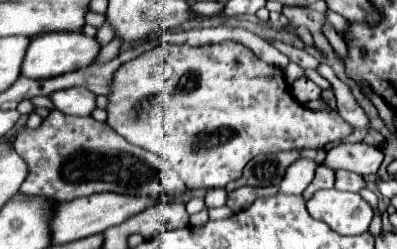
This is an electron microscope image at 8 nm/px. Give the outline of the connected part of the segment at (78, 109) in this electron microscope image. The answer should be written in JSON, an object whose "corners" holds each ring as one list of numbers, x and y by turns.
{"corners":[[71,87,71,89,51,93,51,101,61,113,77,115,77,117,91,115,93,109,97,107,95,99,97,99,97,95,85,87]]}

